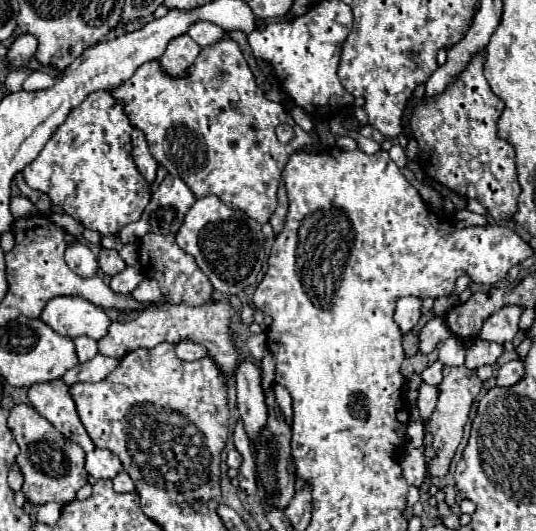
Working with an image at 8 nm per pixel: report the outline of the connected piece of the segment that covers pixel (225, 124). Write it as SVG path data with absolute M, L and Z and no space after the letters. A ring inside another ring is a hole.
M223 38L213 46L201 48L199 56L181 78L169 76L159 66L159 60L151 60L141 64L129 80L109 90L109 94L123 102L129 122L145 134L149 150L159 166L163 166L169 174L179 174L195 198L213 194L227 206L243 210L259 224L269 222L277 208L277 188L289 154L305 148L309 144L307 140L311 140L311 136L293 122L281 104L267 100L263 90L257 88L255 76L251 74L237 42L231 38ZM281 122L287 122L295 130L295 138L289 144L281 144L275 136L275 128Z

